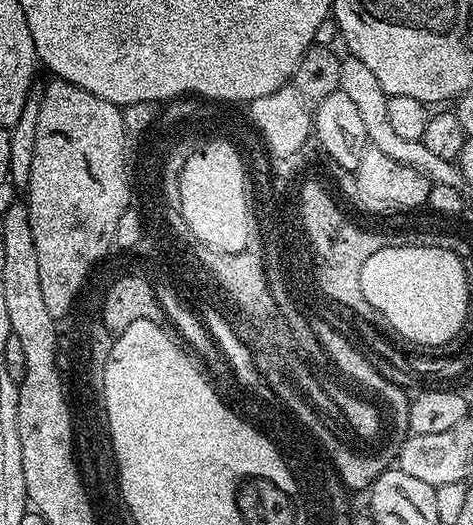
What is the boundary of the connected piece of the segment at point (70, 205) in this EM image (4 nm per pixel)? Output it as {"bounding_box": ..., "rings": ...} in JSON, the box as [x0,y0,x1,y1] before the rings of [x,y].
{"bounding_box":[25,78,133,311],"rings":[[[52,78],[51,84],[39,95],[39,112],[37,113],[37,141],[33,141],[33,165],[29,173],[29,181],[25,188],[25,206],[29,213],[29,225],[33,229],[33,241],[37,248],[37,266],[39,276],[41,277],[41,293],[45,300],[45,306],[49,311],[67,310],[67,303],[71,303],[71,295],[75,295],[75,287],[79,287],[79,279],[83,279],[84,272],[87,272],[88,264],[91,264],[96,255],[103,252],[106,241],[112,236],[113,230],[117,229],[117,221],[121,218],[121,213],[125,213],[133,203],[133,194],[131,188],[126,186],[128,178],[123,173],[123,161],[120,151],[129,147],[129,136],[126,127],[123,124],[123,112],[116,103],[112,107],[101,102],[101,97],[93,97],[85,89],[73,85],[64,79]]]}

